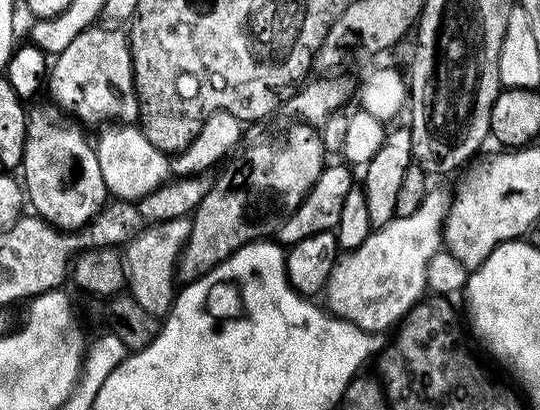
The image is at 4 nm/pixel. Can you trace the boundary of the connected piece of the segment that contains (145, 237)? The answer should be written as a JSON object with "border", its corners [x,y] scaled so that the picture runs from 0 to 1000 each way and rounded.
{"border":[[[348,529],[307,534],[272,549],[265,563],[228,600],[226,624],[235,676],[233,705],[270,761],[283,768],[309,766],[330,712],[330,629],[348,576],[356,544]]]}

